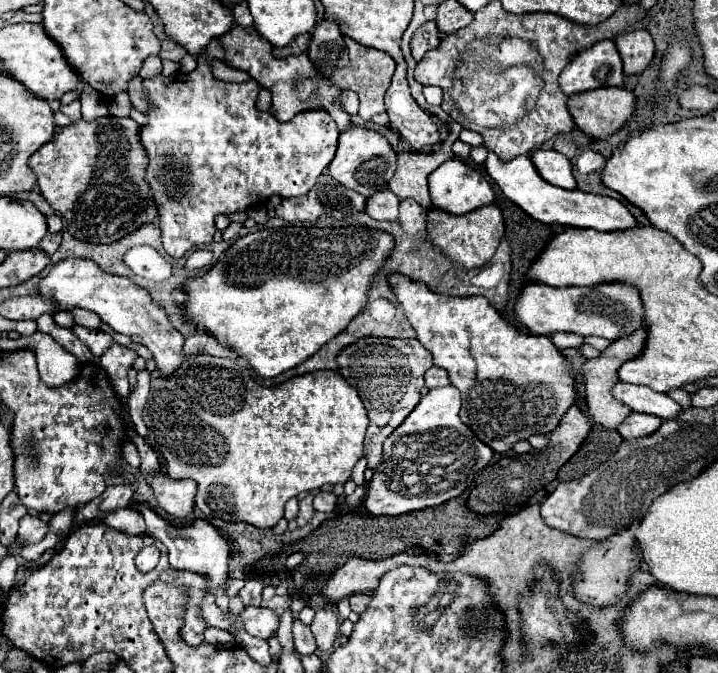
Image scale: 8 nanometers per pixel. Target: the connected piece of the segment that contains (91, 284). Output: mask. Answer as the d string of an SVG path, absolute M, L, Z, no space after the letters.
M65 258L53 264L51 272L39 282L39 294L55 302L55 310L85 308L95 312L115 332L125 336L137 336L153 352L155 366L161 378L169 378L185 360L185 338L169 322L167 312L151 298L151 294L137 286L133 280L101 270L95 262L85 258Z

